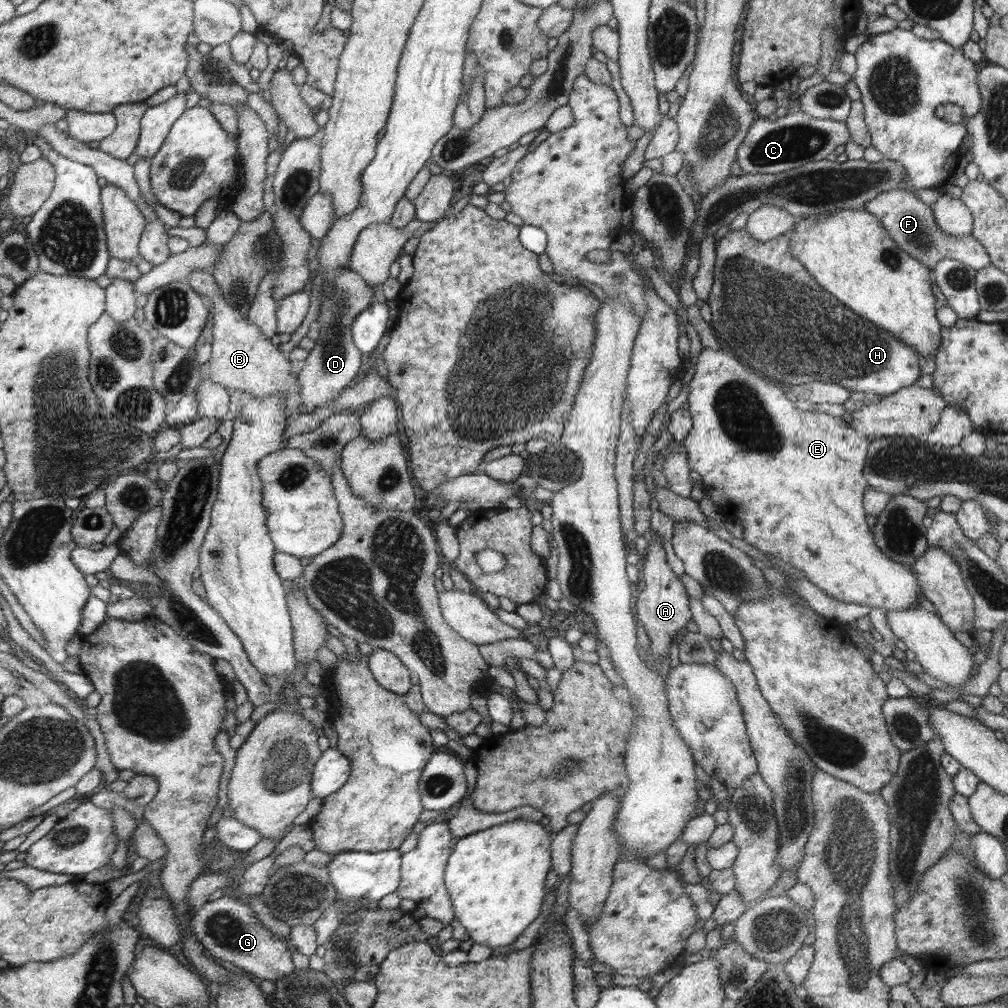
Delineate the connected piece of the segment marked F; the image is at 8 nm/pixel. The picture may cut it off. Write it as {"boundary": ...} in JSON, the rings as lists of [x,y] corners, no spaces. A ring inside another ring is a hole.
{"boundary":[[[911,188],[910,190],[895,189],[878,194],[873,200],[866,202],[863,208],[877,219],[877,222],[887,231],[888,237],[900,247],[900,250],[907,251],[909,255],[923,262],[930,269],[945,258],[964,263],[976,271],[991,264],[987,251],[980,242],[977,242],[977,239],[973,238],[971,233],[954,237],[942,231],[937,226],[932,208],[911,193]]]}

